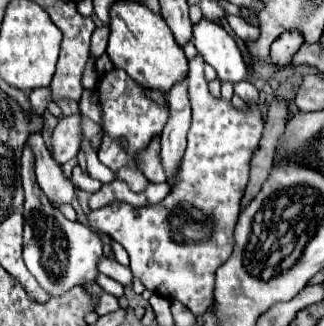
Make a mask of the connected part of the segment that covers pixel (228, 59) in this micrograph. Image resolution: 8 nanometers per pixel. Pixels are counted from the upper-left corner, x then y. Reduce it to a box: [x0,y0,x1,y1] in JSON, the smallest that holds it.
[193,18,249,84]

